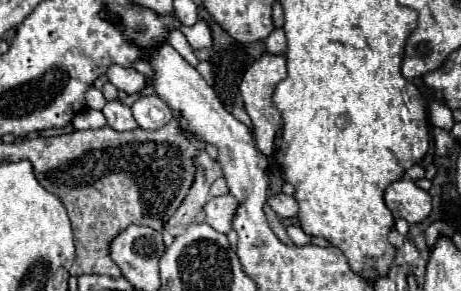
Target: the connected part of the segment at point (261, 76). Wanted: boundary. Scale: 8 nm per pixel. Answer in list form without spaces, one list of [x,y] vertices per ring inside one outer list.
[[[262,54],[244,74],[242,84],[240,84],[240,94],[246,106],[246,112],[254,124],[254,138],[256,138],[256,146],[262,154],[272,156],[272,148],[274,148],[274,134],[280,126],[280,112],[278,108],[272,104],[272,92],[276,88],[276,84],[280,80],[286,78],[286,56],[284,54]]]

